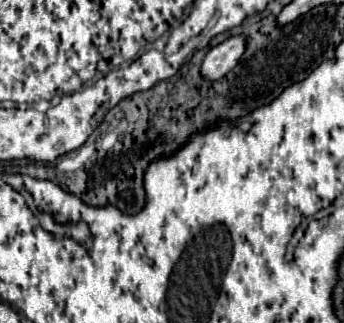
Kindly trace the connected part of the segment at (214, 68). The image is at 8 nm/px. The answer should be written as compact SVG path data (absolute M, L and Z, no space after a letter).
M232 35L226 41L222 41L220 45L212 47L204 57L202 75L210 81L222 79L240 61L240 57L244 53L244 47L246 47L246 41L248 39L244 35Z

